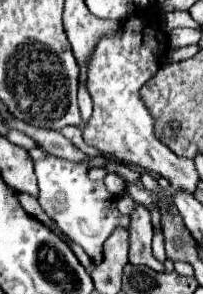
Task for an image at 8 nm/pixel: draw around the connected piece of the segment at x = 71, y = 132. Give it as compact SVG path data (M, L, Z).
M64 127L64 129L62 129L62 135L64 135L64 137L66 137L66 139L70 139L70 141L72 141L72 143L74 143L74 145L76 145L76 147L78 147L78 149L82 149L82 151L84 151L84 153L88 153L88 155L102 155L102 156L104 156L104 157L106 157L106 158L108 158L108 159L114 159L115 161L118 161L118 159L116 159L116 157L113 156L113 155L107 155L107 156L105 156L105 155L102 154L100 151L96 151L96 149L90 149L90 147L88 147L88 145L86 145L86 143L84 143L84 141L82 141L82 129L80 129L80 127Z

